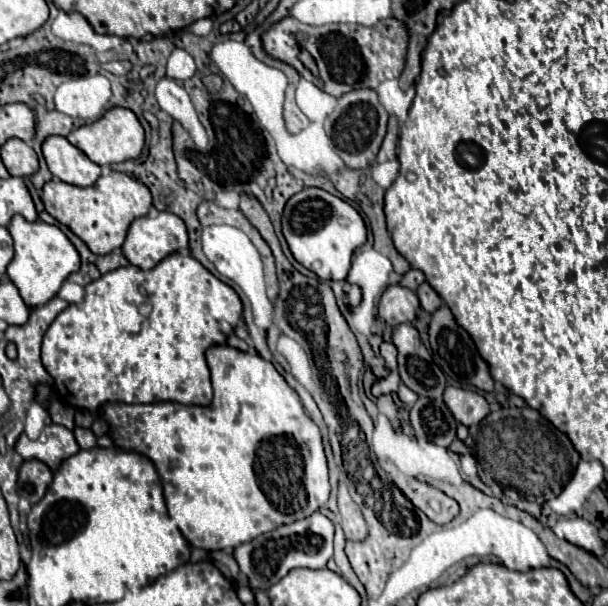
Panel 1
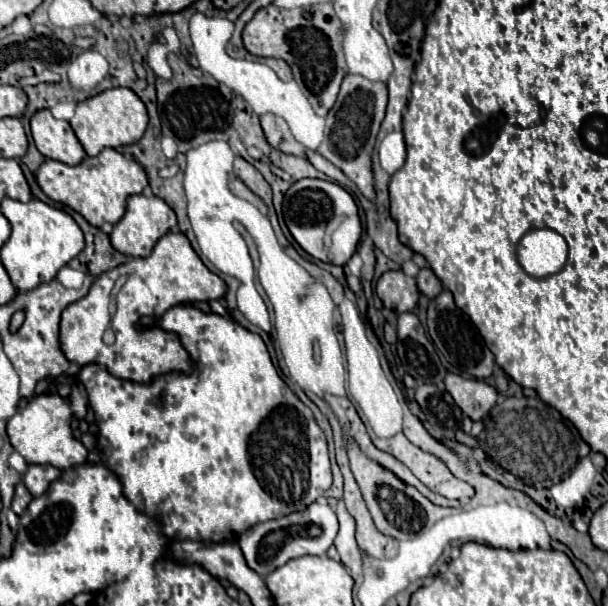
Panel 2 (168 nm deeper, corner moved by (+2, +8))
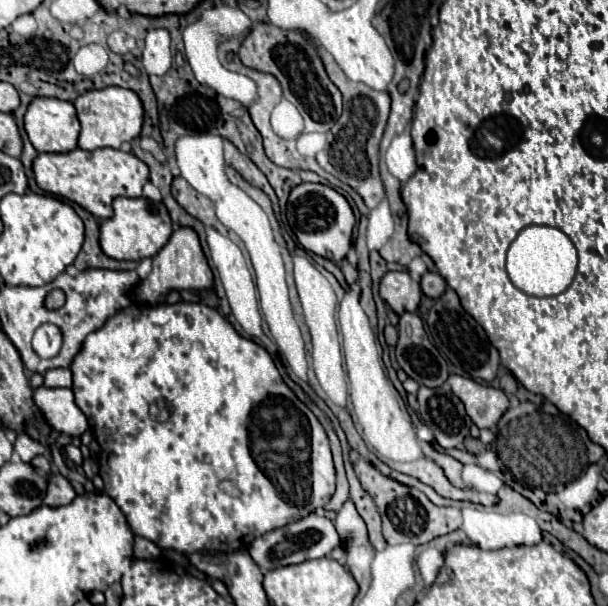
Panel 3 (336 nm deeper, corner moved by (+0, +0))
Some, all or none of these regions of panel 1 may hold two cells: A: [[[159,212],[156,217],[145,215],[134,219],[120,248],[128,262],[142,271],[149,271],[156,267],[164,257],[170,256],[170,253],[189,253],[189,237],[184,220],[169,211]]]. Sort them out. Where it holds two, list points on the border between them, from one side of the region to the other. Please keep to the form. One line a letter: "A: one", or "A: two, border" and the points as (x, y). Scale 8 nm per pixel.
A: one

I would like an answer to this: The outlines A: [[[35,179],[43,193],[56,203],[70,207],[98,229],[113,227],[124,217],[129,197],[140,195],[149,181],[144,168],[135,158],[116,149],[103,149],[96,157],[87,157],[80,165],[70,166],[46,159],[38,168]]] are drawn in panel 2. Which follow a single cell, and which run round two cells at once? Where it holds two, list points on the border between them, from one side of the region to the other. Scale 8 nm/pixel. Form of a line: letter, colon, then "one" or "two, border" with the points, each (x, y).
A: one

